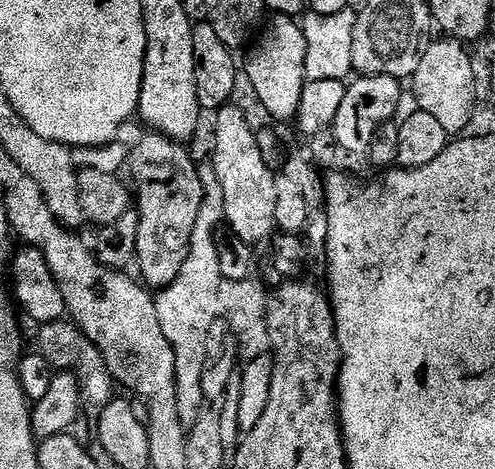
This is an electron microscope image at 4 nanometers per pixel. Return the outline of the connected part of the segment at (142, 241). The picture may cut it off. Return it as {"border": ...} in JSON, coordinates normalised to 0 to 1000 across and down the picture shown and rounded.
{"border":[[[303,279],[265,316],[259,341],[279,454],[275,569],[287,576],[285,601],[303,616],[337,612],[364,591],[388,514],[388,488],[396,488],[404,463],[408,367],[370,313],[358,299]]]}

